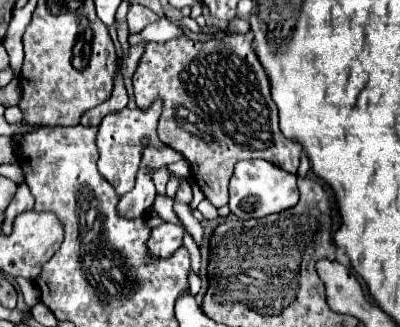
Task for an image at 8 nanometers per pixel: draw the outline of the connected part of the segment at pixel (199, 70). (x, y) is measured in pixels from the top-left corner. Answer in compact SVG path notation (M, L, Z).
M251 33L225 35L223 39L209 39L205 43L197 43L189 37L177 37L165 43L147 43L133 77L133 89L137 107L149 107L153 99L163 101L157 135L165 145L173 147L189 161L191 175L215 207L227 203L227 185L233 175L235 163L241 159L265 159L289 173L297 173L303 149L301 145L283 137L283 133L279 131L277 107L269 95L267 75L253 51Z

